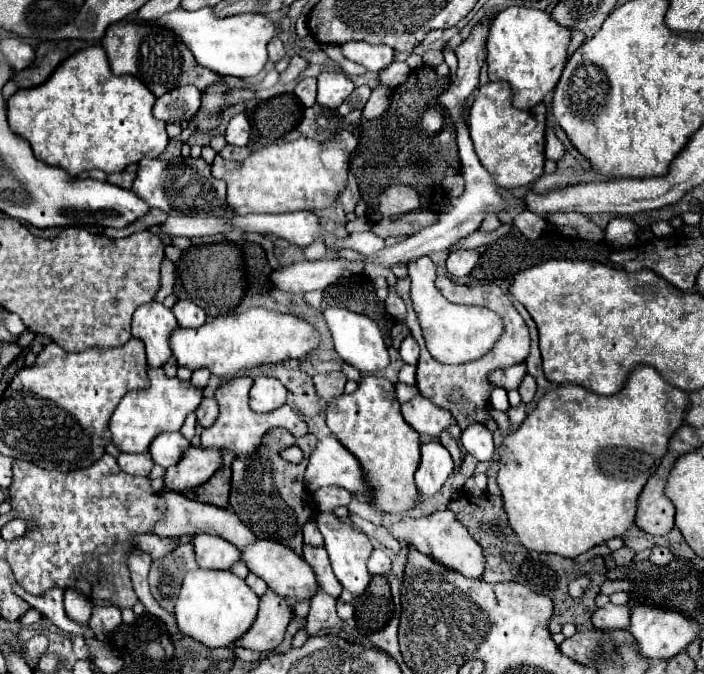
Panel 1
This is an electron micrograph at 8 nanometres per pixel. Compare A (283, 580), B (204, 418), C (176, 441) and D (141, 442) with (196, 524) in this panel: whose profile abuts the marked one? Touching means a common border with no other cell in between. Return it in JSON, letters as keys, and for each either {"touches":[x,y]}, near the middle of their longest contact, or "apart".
{"A":{"touches":[248,545]},"B":"apart","C":"apart","D":"apart"}

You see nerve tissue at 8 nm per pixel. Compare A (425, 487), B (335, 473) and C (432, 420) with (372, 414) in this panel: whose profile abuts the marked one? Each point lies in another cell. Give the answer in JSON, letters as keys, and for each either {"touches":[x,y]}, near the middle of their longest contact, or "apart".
{"A":{"touches":[415,472]},"B":{"touches":[357,461]},"C":{"touches":[407,422]}}

